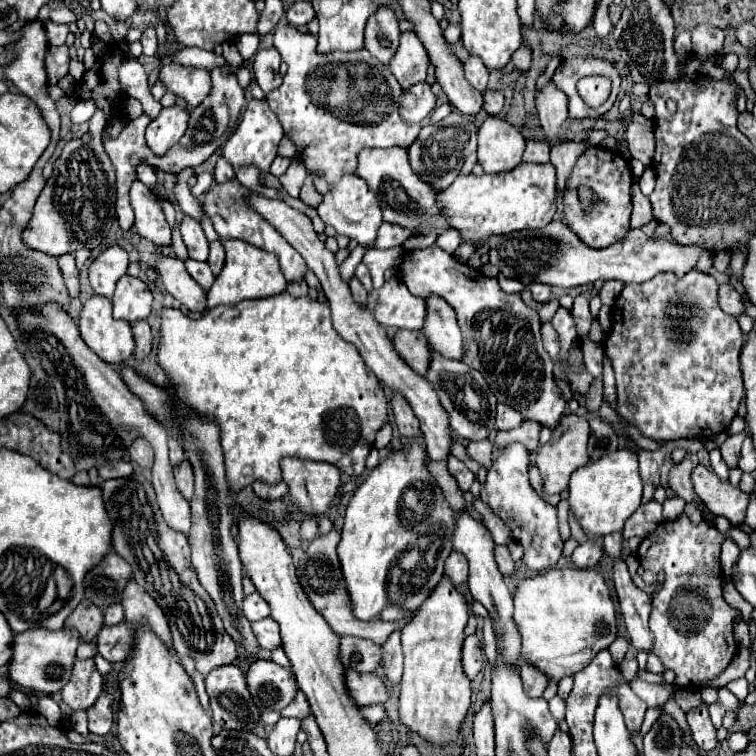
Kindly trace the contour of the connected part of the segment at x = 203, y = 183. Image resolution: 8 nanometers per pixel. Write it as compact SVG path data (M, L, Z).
M204 172L197 176L197 183L191 188L191 193L195 198L206 192L207 188L211 186L214 176L209 172Z

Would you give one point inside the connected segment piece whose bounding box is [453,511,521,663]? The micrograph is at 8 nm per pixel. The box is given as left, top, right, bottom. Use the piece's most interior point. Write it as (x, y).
(486, 584)

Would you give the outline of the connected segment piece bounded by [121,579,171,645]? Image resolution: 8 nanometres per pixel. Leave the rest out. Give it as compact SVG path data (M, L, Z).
M129 579L123 597L121 597L121 605L125 609L125 621L129 623L141 623L147 621L153 631L167 643L171 645L171 633L169 633L169 625L167 619L161 611L161 607L155 603L155 599L137 585L135 579Z

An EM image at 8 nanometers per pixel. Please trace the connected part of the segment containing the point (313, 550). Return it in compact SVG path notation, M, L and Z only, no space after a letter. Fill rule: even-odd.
M333 529L329 535L325 537L315 537L305 555L299 561L297 567L297 575L299 575L299 583L305 591L305 595L309 595L309 601L313 603L313 607L321 613L321 617L329 623L329 627L339 635L353 635L353 637L361 637L361 639L369 639L373 643L385 643L385 639L389 637L389 633L401 625L405 625L405 621L409 621L411 615L405 615L401 621L395 623L387 623L387 621L361 621L357 619L351 611L349 611L349 599L347 599L347 589L341 577L341 567L339 567L339 559L337 559L337 543L339 543L339 533Z

